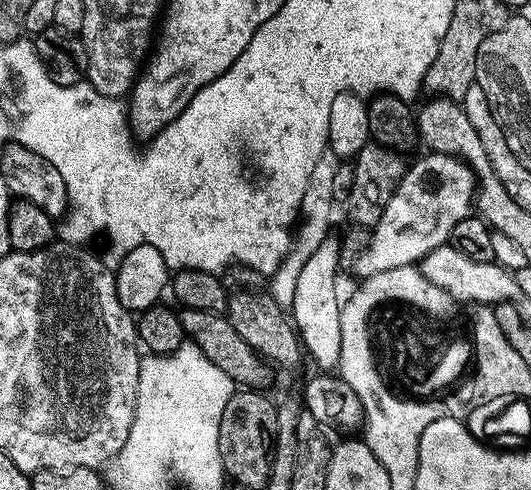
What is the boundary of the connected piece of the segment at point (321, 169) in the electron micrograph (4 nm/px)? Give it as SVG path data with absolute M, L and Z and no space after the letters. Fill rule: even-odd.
M331 149L326 150L318 157L318 162L314 165L314 173L310 173L310 185L306 185L306 194L302 196L298 216L299 226L295 228L292 245L288 249L288 255L281 261L280 267L270 279L270 293L282 308L291 308L294 301L294 285L298 285L298 273L302 273L302 265L306 265L306 257L310 257L310 253L314 253L314 249L318 249L320 242L333 230L332 210L337 206L334 201L334 173L338 173L338 165L341 161Z

